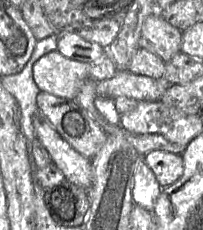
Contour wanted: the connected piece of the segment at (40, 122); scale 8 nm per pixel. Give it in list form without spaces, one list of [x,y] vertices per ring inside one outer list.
[[[37,111],[33,118],[36,138],[44,145],[67,181],[89,189],[93,181],[92,160],[77,152]]]

